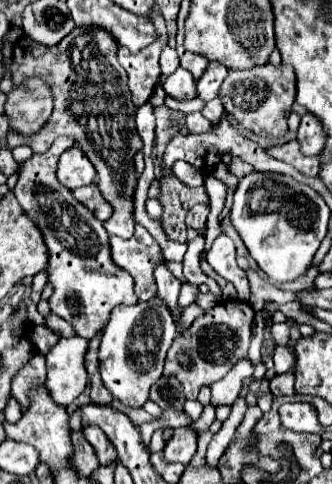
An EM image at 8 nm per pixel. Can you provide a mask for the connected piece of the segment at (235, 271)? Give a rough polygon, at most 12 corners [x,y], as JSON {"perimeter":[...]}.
{"perimeter":[[226,234],[214,240],[206,260],[216,274],[250,298],[246,272],[236,264],[236,246]]}

